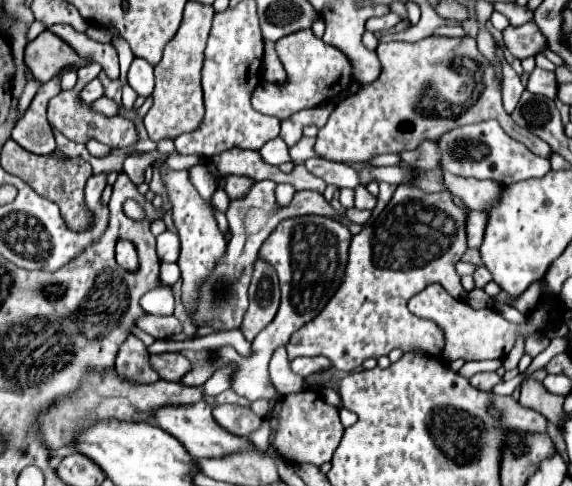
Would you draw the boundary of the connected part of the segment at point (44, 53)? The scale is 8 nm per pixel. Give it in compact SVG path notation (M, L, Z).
M49 29L44 30L27 45L25 63L33 71L35 79L39 79L41 83L49 81L63 67L87 65L87 61L81 61L81 57L77 57L73 47L69 47L65 41L61 41Z

